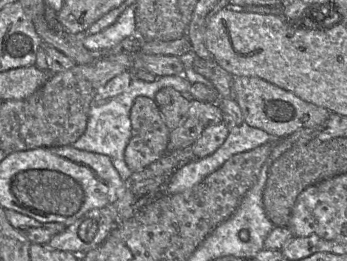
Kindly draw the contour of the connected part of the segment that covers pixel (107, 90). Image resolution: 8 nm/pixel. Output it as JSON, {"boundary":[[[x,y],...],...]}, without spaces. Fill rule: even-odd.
{"boundary":[[[124,71],[101,87],[91,102],[87,127],[83,135],[71,146],[89,152],[108,156],[122,181],[133,173],[124,160],[125,148],[131,138],[130,110],[138,96],[154,100],[156,93],[164,87],[172,87],[182,94],[188,93],[191,83],[184,75],[168,75],[157,77],[153,82],[139,80],[133,71]]]}

